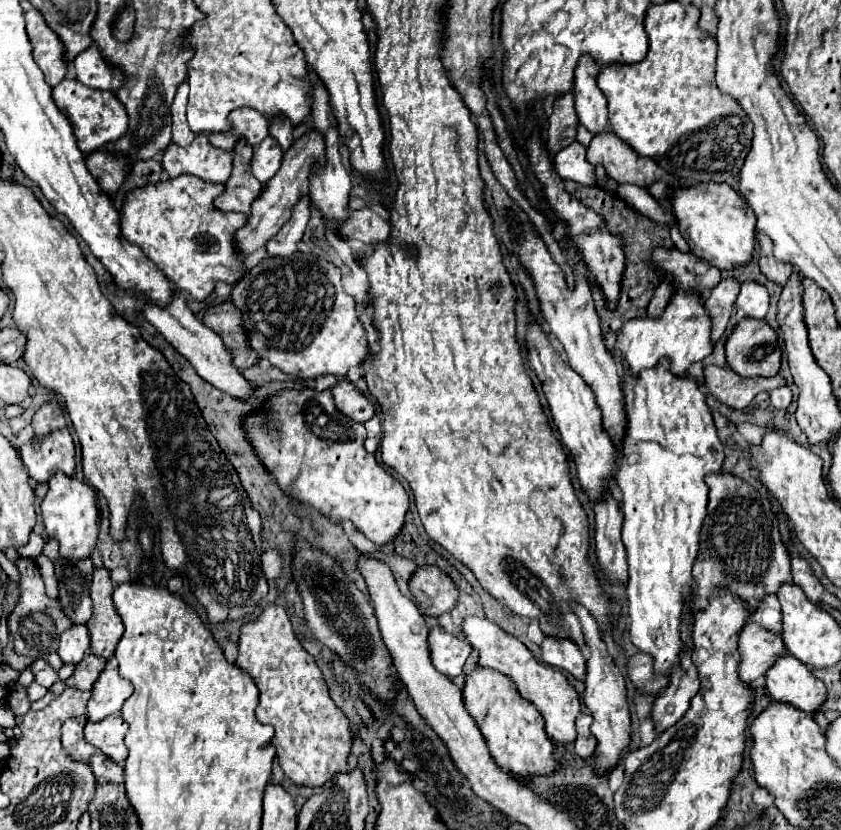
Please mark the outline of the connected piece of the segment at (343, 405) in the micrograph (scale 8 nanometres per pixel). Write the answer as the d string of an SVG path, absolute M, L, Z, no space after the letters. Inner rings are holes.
M340 379L332 387L332 395L334 395L336 407L350 419L354 419L358 423L366 423L368 419L374 417L374 403L370 399L366 399L350 381Z

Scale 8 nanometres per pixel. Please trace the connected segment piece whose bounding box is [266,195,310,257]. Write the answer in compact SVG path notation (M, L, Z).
M304 195L300 197L300 201L292 207L292 217L290 221L268 241L266 249L270 255L276 257L288 257L296 251L298 241L304 235L304 229L310 221L310 197Z

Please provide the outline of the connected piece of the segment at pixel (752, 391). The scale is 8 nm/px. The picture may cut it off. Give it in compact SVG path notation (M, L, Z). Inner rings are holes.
M704 367L706 393L732 409L744 409L760 391L772 391L784 385L780 375L774 377L740 377L730 367Z

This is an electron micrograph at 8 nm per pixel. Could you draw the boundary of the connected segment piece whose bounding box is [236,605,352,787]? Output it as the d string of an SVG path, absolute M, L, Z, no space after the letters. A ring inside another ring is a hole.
M276 605L266 607L266 611L262 613L262 617L260 617L254 625L244 625L244 627L242 627L238 649L240 649L240 653L238 653L236 665L252 677L252 681L256 683L256 687L258 687L258 691L260 691L260 703L258 703L258 707L256 707L256 719L258 719L260 723L270 723L270 725L276 729L276 735L274 735L272 743L276 745L276 755L278 755L278 761L280 761L282 771L284 771L284 773L286 773L286 775L288 775L296 785L304 785L304 787L324 787L324 785L326 785L326 783L328 783L336 773L346 773L346 771L348 771L348 767L346 767L346 759L348 759L350 745L352 745L350 721L348 721L348 717L342 713L342 709L338 709L338 707L336 707L336 703L330 699L330 693L328 693L326 681L324 681L324 677L322 677L322 671L318 669L318 665L316 665L314 657L312 657L312 655L310 655L310 653L300 645L300 641L296 639L294 631L292 631L292 623L290 623L290 619L288 619L286 611L284 611L282 607L276 607Z

